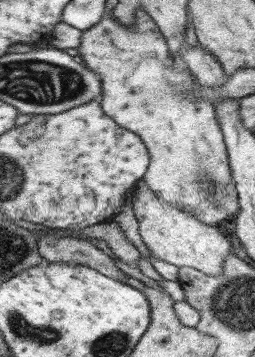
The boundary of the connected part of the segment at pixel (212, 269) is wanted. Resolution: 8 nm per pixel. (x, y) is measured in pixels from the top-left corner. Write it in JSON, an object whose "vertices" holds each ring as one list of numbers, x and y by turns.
{"vertices":[[145,178,136,183,130,193,130,200,139,222,141,237,158,259,170,262,175,267,195,268,210,276,222,274,230,244,220,232,216,232,216,226,208,226,176,205,160,199]]}

